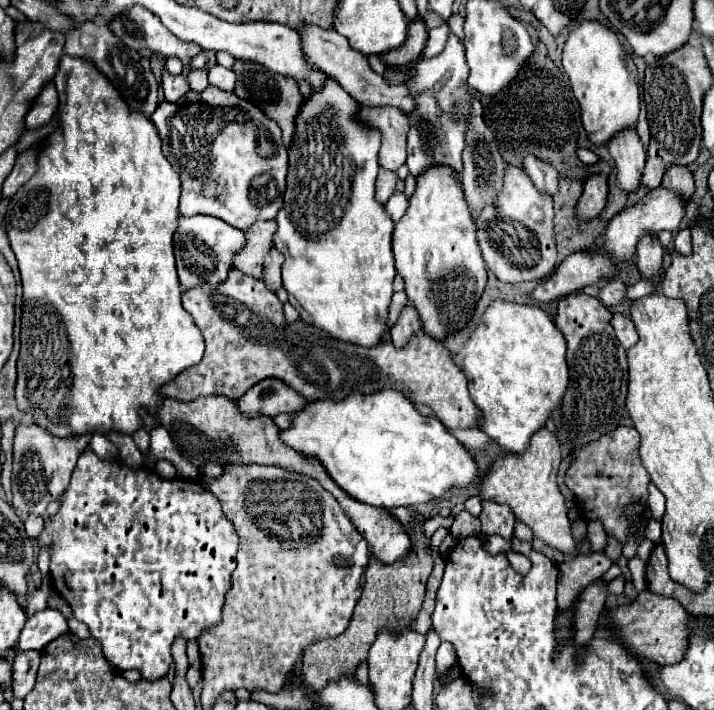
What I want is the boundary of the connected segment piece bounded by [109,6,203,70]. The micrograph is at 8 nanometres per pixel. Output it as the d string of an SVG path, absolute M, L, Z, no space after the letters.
M133 6L129 14L121 14L121 18L109 28L133 50L139 50L139 46L147 46L147 50L151 50L153 54L165 58L177 56L183 62L185 70L189 70L193 58L203 52L199 44L175 38L175 34L171 34L155 14L141 6Z

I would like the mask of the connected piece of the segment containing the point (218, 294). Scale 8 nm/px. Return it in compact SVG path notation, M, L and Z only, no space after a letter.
M231 270L219 290L193 288L183 292L183 308L193 316L205 340L203 360L183 370L165 386L167 398L197 400L201 396L221 394L239 400L263 378L281 378L307 400L331 400L331 396L375 394L385 388L403 392L413 404L427 404L433 414L451 430L479 428L481 410L467 390L467 378L453 362L451 352L437 340L417 332L405 350L381 342L375 348L361 348L331 338L323 330L301 320L289 326L283 320L283 304L263 284L239 270Z

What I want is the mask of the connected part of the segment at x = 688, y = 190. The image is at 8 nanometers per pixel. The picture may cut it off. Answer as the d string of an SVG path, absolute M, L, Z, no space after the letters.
M671 166L665 172L665 178L663 178L661 186L667 188L667 190L675 190L683 202L687 202L693 196L693 192L695 192L693 174L687 168L683 168L683 166Z

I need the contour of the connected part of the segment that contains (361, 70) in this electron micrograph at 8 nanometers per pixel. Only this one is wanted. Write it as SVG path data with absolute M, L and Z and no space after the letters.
M303 26L299 30L301 40L303 40L303 50L305 56L313 60L315 66L319 66L323 72L327 72L331 78L335 78L359 104L365 106L379 106L379 104L389 104L397 106L401 110L413 110L413 98L409 98L409 92L405 90L405 84L399 86L389 86L379 74L371 70L367 64L367 58L359 52L353 50L349 40L335 30L323 30L317 26Z

